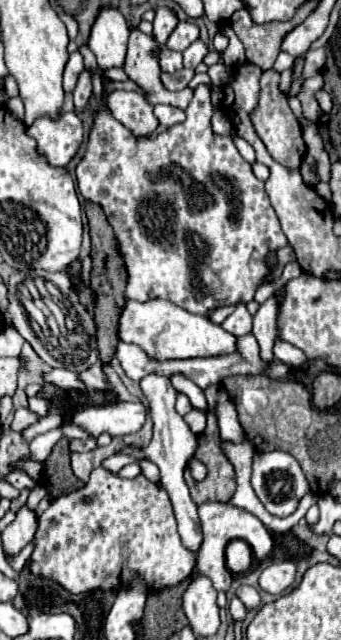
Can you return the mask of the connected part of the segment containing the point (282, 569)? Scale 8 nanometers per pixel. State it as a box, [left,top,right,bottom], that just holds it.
[259,560,295,594]

